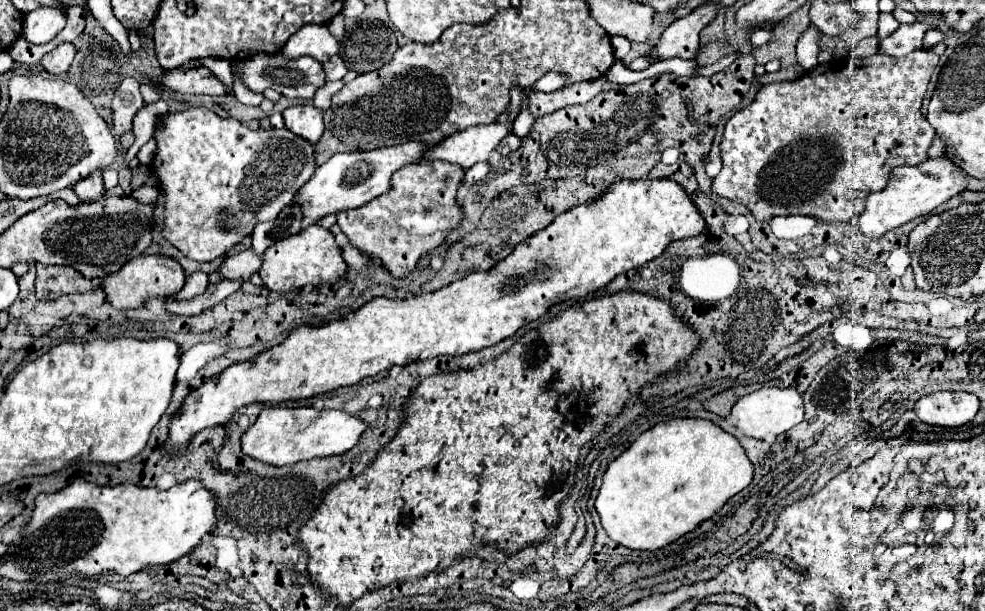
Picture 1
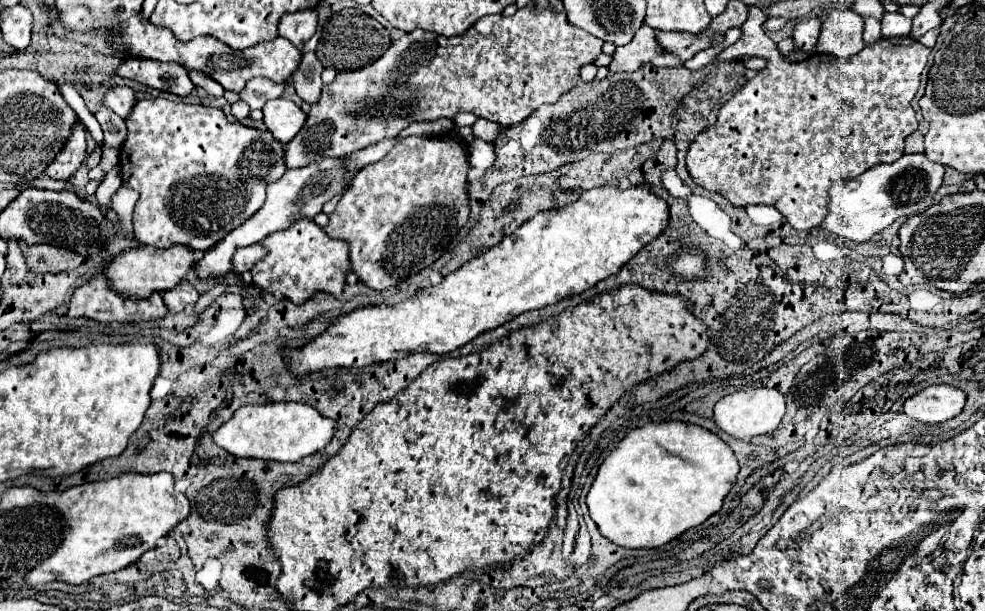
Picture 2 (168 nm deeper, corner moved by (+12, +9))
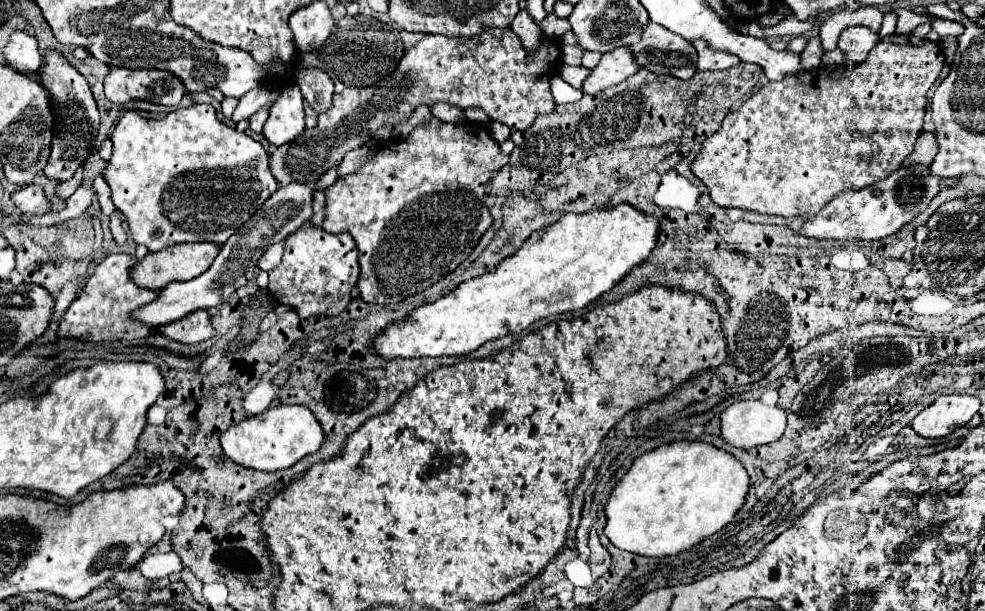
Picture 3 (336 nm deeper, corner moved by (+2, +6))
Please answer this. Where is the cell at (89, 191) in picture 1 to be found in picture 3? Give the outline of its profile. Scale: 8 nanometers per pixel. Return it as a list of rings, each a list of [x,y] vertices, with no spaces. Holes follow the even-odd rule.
[[[47,54],[47,62],[41,68],[39,82],[51,92],[55,104],[55,140],[51,158],[43,170],[49,180],[65,182],[73,178],[73,172],[85,164],[95,148],[95,132],[99,128],[99,110],[91,94],[87,80],[59,54]]]

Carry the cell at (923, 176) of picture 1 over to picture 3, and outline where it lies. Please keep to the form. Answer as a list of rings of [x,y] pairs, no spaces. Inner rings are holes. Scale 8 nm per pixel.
[[[903,166],[867,188],[837,194],[813,220],[803,222],[799,234],[831,240],[881,240],[899,232],[901,226],[917,218],[939,194],[939,190],[941,178],[931,174],[929,166]]]

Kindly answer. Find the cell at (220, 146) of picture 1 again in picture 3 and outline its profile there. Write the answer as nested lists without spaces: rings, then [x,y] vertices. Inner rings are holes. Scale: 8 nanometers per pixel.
[[[195,104],[169,112],[163,120],[143,118],[137,110],[127,110],[113,134],[113,156],[105,168],[105,180],[111,186],[111,198],[129,222],[133,240],[147,246],[149,252],[159,252],[185,242],[213,242],[223,246],[279,188],[271,174],[271,154],[245,132],[219,122],[215,108]]]

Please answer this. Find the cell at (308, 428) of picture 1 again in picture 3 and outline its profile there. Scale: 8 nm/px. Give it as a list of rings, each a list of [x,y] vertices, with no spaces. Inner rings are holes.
[[[283,404],[269,408],[257,416],[251,416],[243,422],[237,422],[221,434],[221,448],[227,454],[227,458],[245,468],[265,472],[291,468],[307,454],[317,452],[323,446],[323,442],[325,432],[307,406],[283,406]]]

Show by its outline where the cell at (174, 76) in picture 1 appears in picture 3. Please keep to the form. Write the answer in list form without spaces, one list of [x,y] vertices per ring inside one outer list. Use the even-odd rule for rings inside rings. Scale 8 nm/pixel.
[[[111,68],[105,78],[105,96],[115,104],[141,98],[155,104],[179,106],[185,94],[183,82],[169,70]]]

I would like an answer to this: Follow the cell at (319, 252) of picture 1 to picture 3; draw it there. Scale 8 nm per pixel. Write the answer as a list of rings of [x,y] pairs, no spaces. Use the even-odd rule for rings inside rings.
[[[311,224],[299,228],[295,234],[291,234],[285,240],[285,254],[283,254],[283,262],[279,266],[275,266],[275,270],[269,272],[269,292],[285,306],[291,306],[301,318],[309,318],[309,316],[337,316],[341,314],[347,304],[351,302],[351,290],[357,284],[359,278],[359,262],[357,262],[359,250],[351,238],[351,234],[343,232],[343,234],[329,234],[323,228],[315,228]]]

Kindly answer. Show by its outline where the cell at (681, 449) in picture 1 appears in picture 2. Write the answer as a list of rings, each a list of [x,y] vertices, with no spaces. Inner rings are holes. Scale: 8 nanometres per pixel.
[[[681,421],[649,423],[631,431],[603,461],[587,493],[587,505],[591,519],[599,527],[599,533],[611,543],[625,549],[655,549],[715,515],[735,485],[737,473],[739,465],[731,447],[715,433]]]

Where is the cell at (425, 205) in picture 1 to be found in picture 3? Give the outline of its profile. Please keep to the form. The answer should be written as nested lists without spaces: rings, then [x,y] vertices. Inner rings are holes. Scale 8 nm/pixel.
[[[433,118],[429,126],[415,128],[407,140],[379,146],[375,162],[367,162],[359,174],[351,174],[327,188],[327,218],[323,228],[331,234],[349,232],[353,236],[359,248],[361,276],[357,288],[361,298],[371,304],[397,304],[453,272],[493,222],[485,204],[485,190],[491,174],[507,162],[509,156],[501,154],[499,144],[483,126],[473,122],[447,124]]]

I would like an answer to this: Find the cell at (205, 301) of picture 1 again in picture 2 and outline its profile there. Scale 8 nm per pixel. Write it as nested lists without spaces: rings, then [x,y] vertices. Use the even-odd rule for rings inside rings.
[[[101,271],[99,275],[91,277],[87,283],[83,283],[71,297],[69,301],[69,309],[67,309],[67,317],[87,317],[87,319],[95,319],[99,323],[141,323],[141,321],[151,321],[151,319],[161,319],[165,317],[167,309],[165,303],[161,299],[159,293],[149,295],[147,299],[125,299],[123,295],[119,295],[117,291],[111,289],[109,279],[105,277],[105,273]]]

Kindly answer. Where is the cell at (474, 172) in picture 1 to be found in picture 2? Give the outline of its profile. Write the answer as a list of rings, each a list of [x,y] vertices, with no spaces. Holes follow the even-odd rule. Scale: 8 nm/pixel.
[[[473,139],[469,143],[469,163],[477,169],[489,169],[495,163],[495,145],[483,139]]]

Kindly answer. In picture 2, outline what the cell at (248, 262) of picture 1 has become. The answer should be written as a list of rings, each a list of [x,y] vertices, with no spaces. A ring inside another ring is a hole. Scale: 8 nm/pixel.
[[[261,243],[237,249],[235,257],[233,257],[233,265],[235,265],[235,273],[243,273],[243,271],[251,271],[253,265],[257,261],[261,261],[267,255],[267,249]]]

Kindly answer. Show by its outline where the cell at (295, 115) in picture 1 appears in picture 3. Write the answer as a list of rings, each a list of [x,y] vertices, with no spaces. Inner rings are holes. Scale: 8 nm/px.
[[[287,82],[279,100],[271,106],[269,118],[263,126],[265,138],[273,146],[283,146],[291,142],[305,130],[305,112],[303,112],[303,96],[295,82]]]

